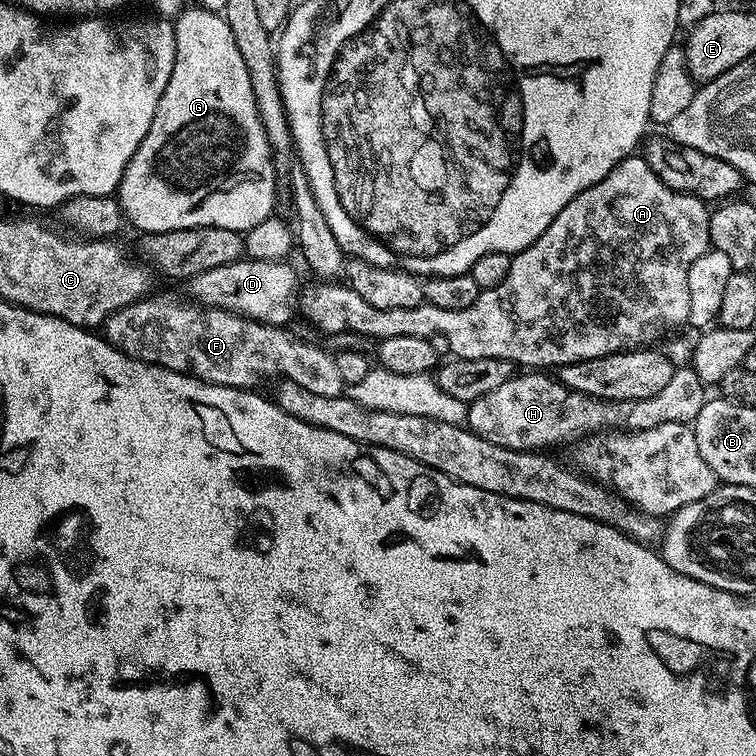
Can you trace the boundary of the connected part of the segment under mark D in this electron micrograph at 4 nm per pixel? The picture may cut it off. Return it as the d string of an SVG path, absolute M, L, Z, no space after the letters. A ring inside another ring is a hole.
M241 258L230 262L226 266L214 266L214 270L206 270L202 274L193 276L187 281L191 299L214 308L227 308L230 312L238 312L241 316L248 316L252 320L261 320L263 324L287 325L288 319L298 312L298 301L302 291L300 276L291 268L291 263L282 260L254 260Z

